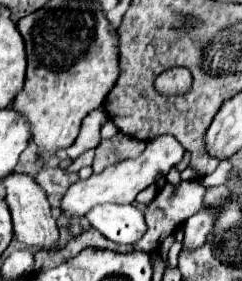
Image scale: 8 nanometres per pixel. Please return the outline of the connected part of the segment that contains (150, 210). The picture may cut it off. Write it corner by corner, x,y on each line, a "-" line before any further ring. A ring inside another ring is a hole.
199,178
195,180
183,180
179,182
179,186
171,186
171,184
165,184
159,194
155,196
155,200
145,208
145,220
147,220
147,232
145,236
135,242
135,250
143,250
143,252
153,252
157,250
157,246
169,236
175,232
177,226
181,226
189,216
193,216
197,210
201,210
203,206
203,196
205,196
207,188
199,182

